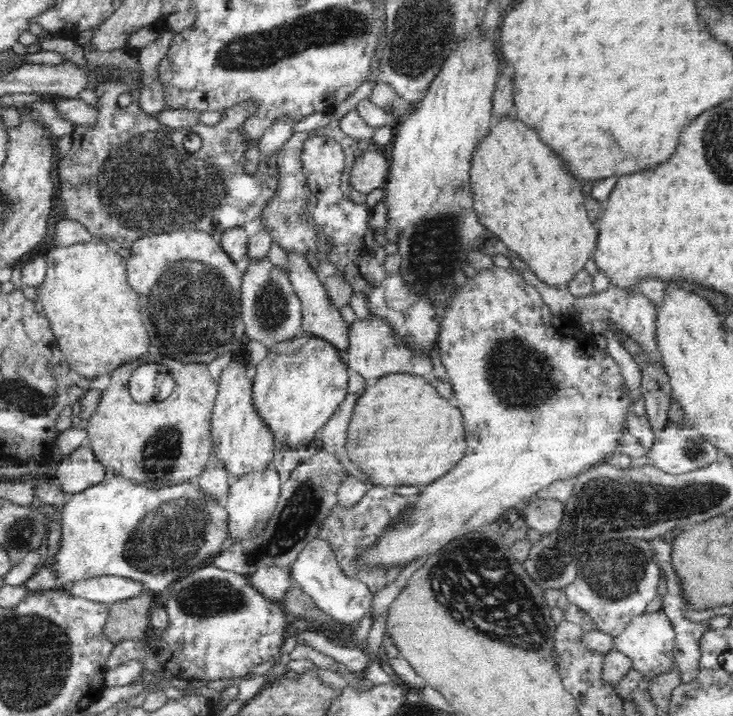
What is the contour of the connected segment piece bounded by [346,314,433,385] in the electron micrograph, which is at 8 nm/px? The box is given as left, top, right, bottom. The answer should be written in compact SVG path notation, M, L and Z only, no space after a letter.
M370 314L350 324L348 342L347 363L351 369L364 377L367 385L375 384L378 378L392 373L410 373L429 377L433 371L432 361L412 353L402 342L402 338L395 335L386 321L378 316Z

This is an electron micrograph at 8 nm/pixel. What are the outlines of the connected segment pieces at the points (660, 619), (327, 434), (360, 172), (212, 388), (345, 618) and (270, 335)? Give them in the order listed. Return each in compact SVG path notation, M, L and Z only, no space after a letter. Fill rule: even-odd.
M661 609L656 612L646 612L635 616L626 626L621 636L615 638L616 649L622 652L632 662L631 668L644 673L644 681L641 685L648 692L650 682L660 674L666 674L674 667L674 651L676 641L674 623L670 617Z
M361 393L348 394L346 400L344 400L342 404L339 404L338 411L334 412L334 415L330 418L330 420L328 420L328 423L322 428L322 430L320 430L320 434L322 434L322 437L320 438L320 440L322 440L320 449L336 455L340 461L340 464L342 464L344 467L346 473L350 473L358 477L358 479L364 480L364 482L367 482L369 485L369 489L371 489L373 487L372 484L369 480L366 479L366 477L363 476L363 474L359 471L359 468L349 459L348 451L345 449L347 443L348 428L354 414L356 401L360 395Z
M381 149L364 150L355 158L350 181L354 188L368 194L371 190L383 188L387 184L390 164Z
M148 352L140 360L120 366L111 375L111 383L101 394L100 404L90 418L86 428L87 443L58 462L54 479L58 480L59 486L68 497L102 482L106 476L107 466L112 467L116 475L130 477L137 484L154 484L152 488L160 488L162 484L180 484L185 480L197 480L213 457L211 415L217 394L218 382L212 378L208 366L203 363L185 364L180 360L170 360L164 355ZM148 362L165 365L176 382L171 396L166 400L136 402L131 396L130 380L133 371Z
M318 538L309 542L291 564L290 577L306 591L315 605L334 621L352 624L364 618L372 608L373 592L367 584L350 578L341 569L331 546Z
M262 257L248 264L241 282L241 315L245 324L245 338L260 342L267 349L292 340L302 332L301 300L292 286L288 272Z

